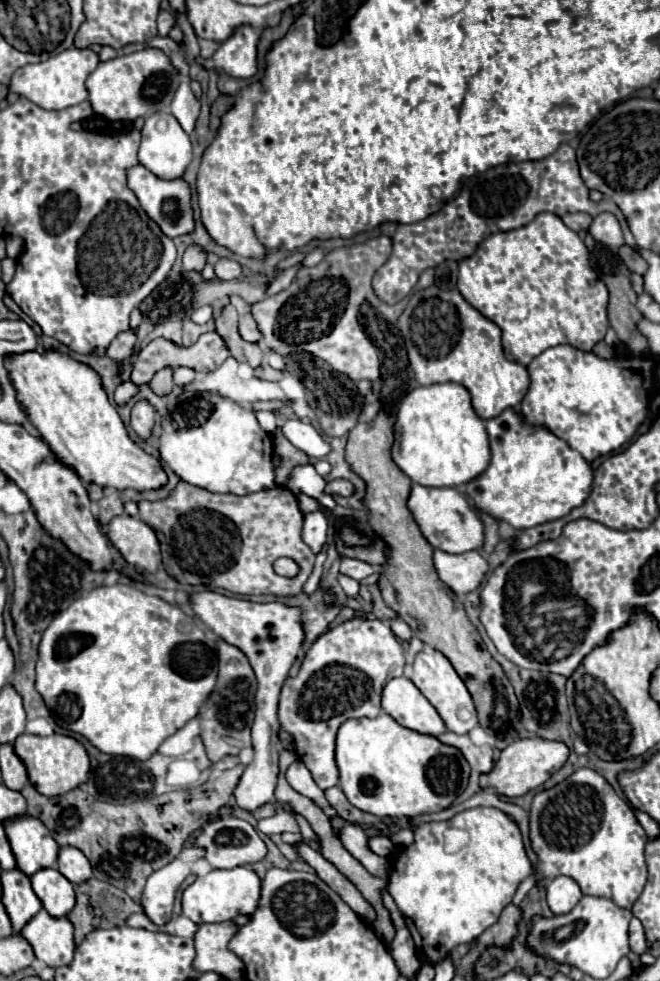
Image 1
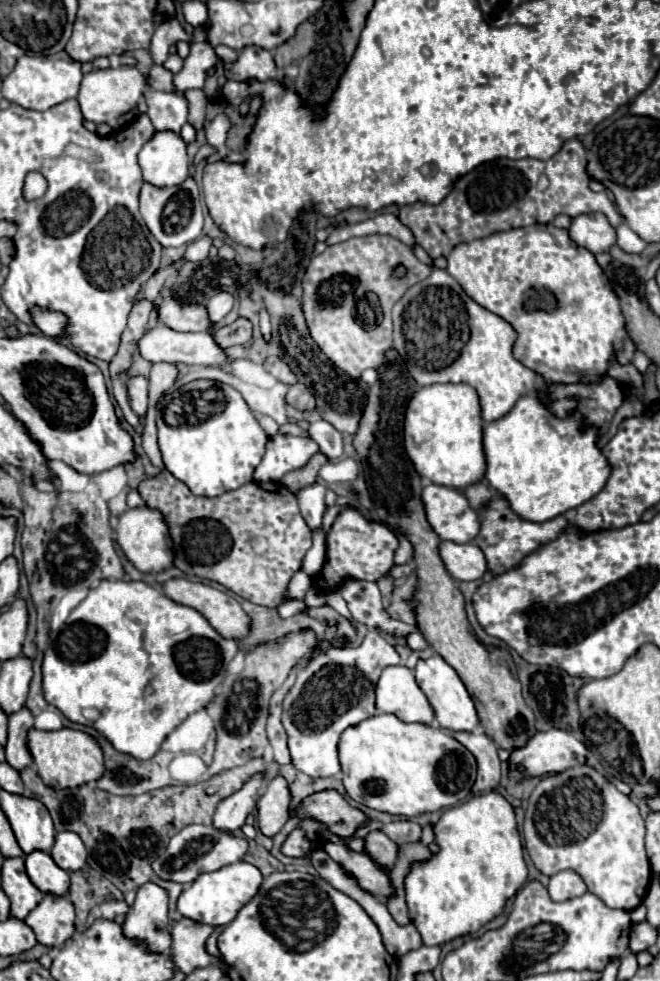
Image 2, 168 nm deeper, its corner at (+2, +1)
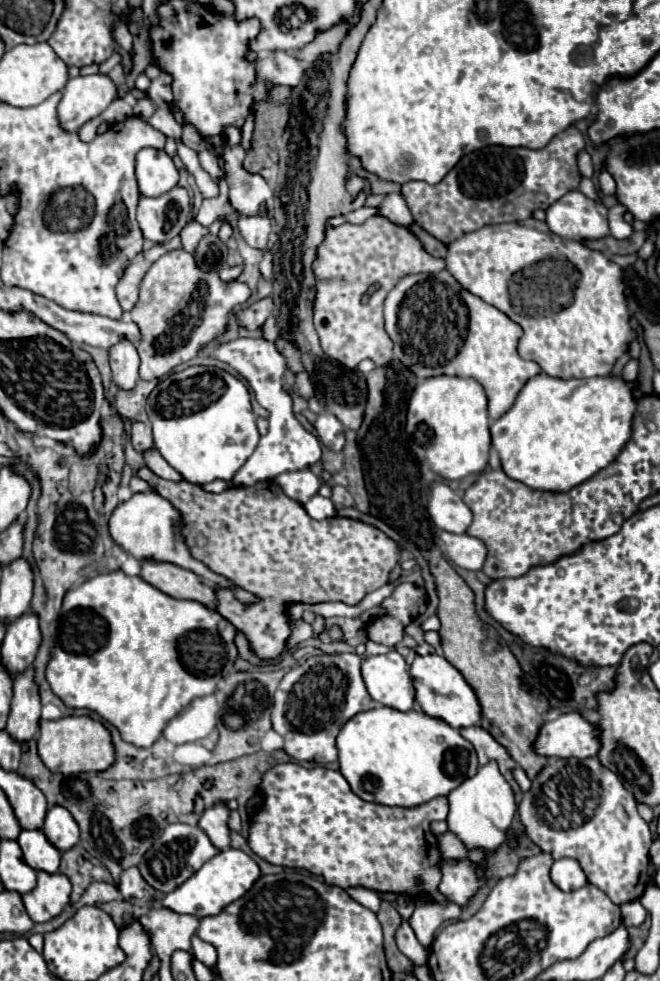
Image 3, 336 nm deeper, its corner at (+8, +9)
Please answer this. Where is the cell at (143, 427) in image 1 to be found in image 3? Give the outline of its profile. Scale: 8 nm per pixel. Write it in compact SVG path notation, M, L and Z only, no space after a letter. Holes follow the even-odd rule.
M121 340L109 352L113 380L121 390L133 390L139 380L139 354L129 340Z

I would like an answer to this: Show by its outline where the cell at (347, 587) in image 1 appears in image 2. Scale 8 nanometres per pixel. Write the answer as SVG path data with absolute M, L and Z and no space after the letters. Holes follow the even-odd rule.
M349 580L349 584L343 584L341 588L343 600L347 602L349 612L353 618L367 628L375 628L383 634L389 634L393 638L407 638L411 632L417 630L416 625L405 624L401 620L395 620L387 614L381 602L381 592L375 582L361 582L361 580Z

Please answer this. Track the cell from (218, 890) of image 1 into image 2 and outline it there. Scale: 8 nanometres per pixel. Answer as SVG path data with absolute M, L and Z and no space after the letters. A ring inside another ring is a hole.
M243 860L223 866L215 872L205 872L195 882L183 888L177 900L177 910L181 912L181 916L191 918L195 922L203 922L209 926L227 926L237 916L237 912L257 894L261 880L261 872L253 864Z

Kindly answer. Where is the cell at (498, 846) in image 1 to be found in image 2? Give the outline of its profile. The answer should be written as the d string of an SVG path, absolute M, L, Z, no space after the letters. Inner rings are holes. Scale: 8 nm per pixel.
M497 790L473 796L465 804L447 808L441 820L435 824L435 836L435 842L441 850L433 854L431 860L413 864L405 880L409 916L421 932L423 944L427 946L441 946L457 936L475 934L483 924L499 916L507 900L515 896L515 892L527 882L527 866L523 860L523 846L517 832L515 810Z

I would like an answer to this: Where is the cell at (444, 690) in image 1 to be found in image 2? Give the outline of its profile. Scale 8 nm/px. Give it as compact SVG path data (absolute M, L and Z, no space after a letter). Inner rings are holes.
M431 656L429 660L419 660L417 668L415 668L415 680L417 680L419 688L423 690L423 694L427 696L441 728L451 730L451 732L471 732L479 726L477 710L475 710L471 696L465 690L465 684L441 656Z

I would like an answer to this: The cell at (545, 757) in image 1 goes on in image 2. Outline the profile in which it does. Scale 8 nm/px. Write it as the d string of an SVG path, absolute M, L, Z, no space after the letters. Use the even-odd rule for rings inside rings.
M551 728L547 732L537 732L523 748L517 748L511 752L511 772L509 776L517 776L517 766L525 766L529 776L543 776L543 774L557 774L565 768L573 768L587 762L587 748L583 742L579 742L569 730Z

